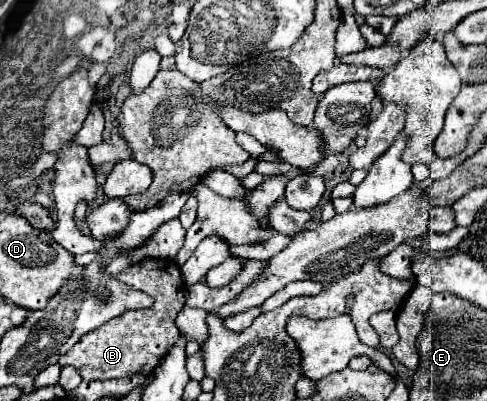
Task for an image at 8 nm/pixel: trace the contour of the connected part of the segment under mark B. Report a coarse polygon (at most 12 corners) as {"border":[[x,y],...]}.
{"border":[[145,259],[117,275],[153,297],[59,359],[85,381],[151,375],[179,339],[181,269]]}

